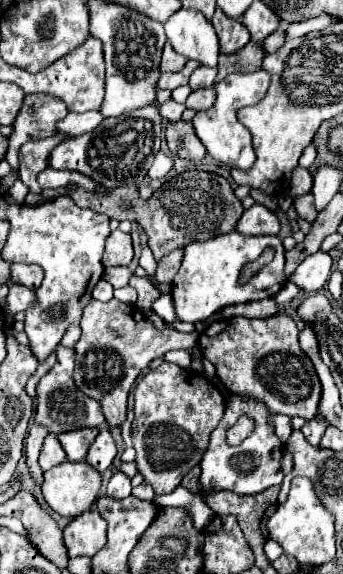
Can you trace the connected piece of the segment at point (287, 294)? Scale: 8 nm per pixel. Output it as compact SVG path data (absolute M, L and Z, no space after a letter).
M287 281L283 289L275 295L275 300L278 304L286 303L293 300L300 292L300 289L290 281Z

